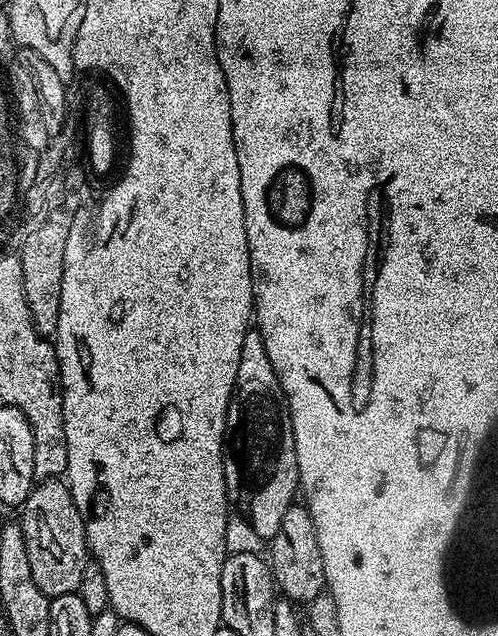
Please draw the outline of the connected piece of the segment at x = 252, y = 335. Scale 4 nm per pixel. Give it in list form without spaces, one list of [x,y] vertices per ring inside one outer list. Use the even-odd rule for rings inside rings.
[[[256,328],[249,329],[247,336],[243,336],[243,353],[239,356],[239,376],[235,380],[235,388],[227,408],[223,476],[232,509],[243,512],[251,528],[259,532],[262,540],[272,540],[279,532],[279,524],[283,524],[283,515],[287,513],[287,508],[294,505],[296,498],[293,497],[298,497],[299,479],[289,405],[279,384],[279,376],[275,376],[275,368],[271,368],[271,360],[267,357],[263,336]]]

